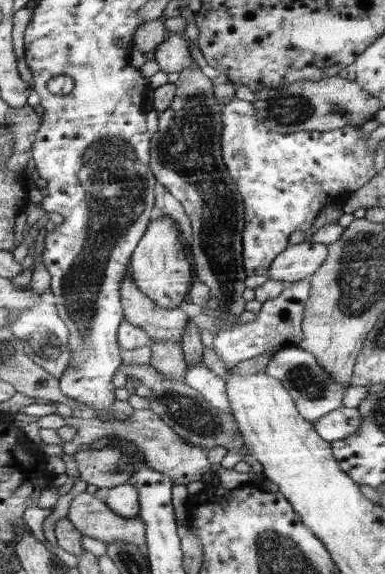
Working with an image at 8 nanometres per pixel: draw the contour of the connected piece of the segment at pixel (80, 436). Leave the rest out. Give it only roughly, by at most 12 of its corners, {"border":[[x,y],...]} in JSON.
{"border":[[150,409],[127,421],[61,416],[71,443],[106,436],[132,441],[146,464],[174,485],[199,481],[207,451]]}

